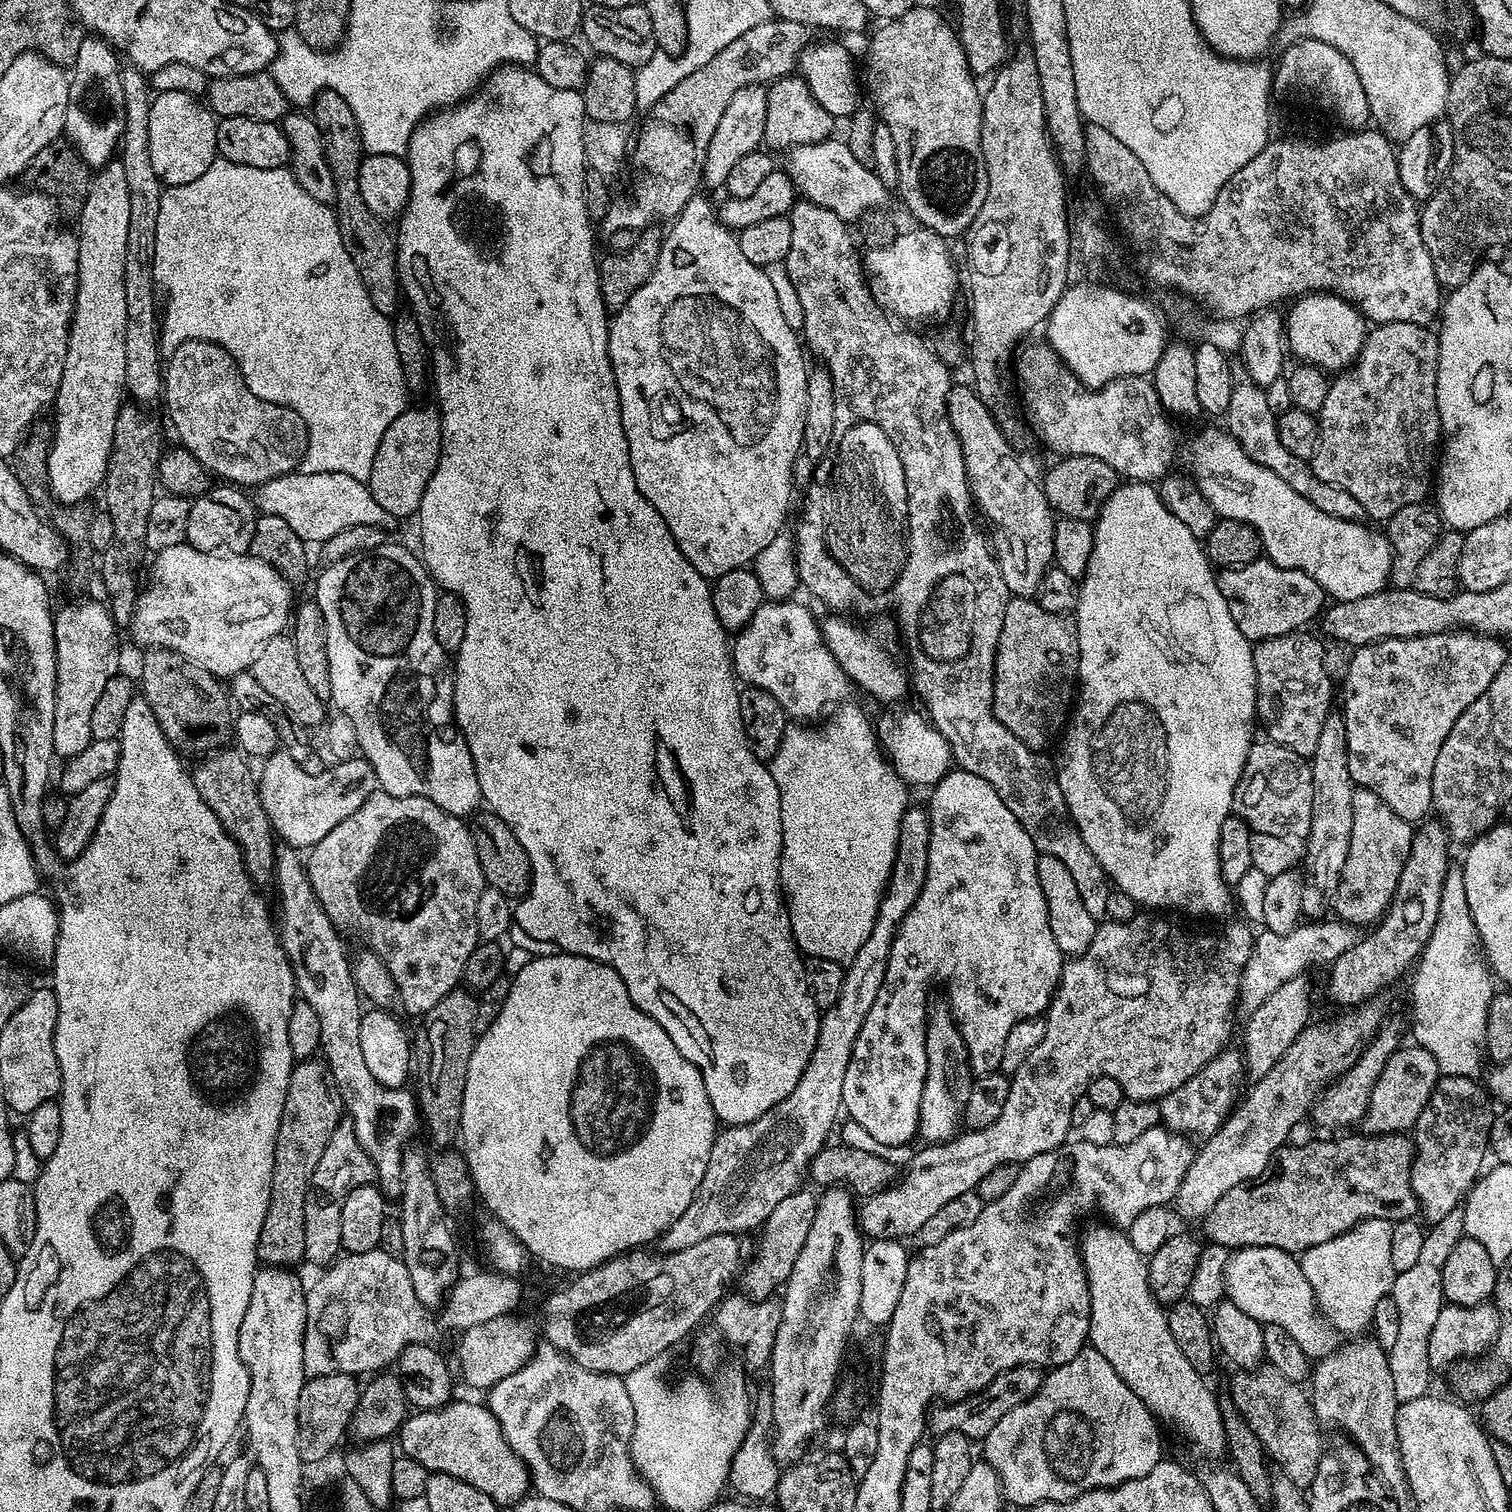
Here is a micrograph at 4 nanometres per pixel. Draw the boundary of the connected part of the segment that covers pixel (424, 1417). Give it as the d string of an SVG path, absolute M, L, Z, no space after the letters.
M453 1399L443 1408L416 1410L400 1425L398 1439L399 1451L405 1456L414 1458L414 1462L422 1462L428 1472L450 1474L454 1478L462 1478L462 1482L470 1482L482 1494L490 1494L490 1498L501 1506L515 1506L529 1495L530 1477L528 1467L520 1461L516 1451L508 1445L498 1418L483 1403L471 1404L468 1400Z

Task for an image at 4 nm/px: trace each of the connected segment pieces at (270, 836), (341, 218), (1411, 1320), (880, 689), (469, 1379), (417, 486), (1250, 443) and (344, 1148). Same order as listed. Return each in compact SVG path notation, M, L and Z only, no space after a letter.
M220 750L201 759L204 761L197 768L191 769L192 781L198 794L202 794L206 806L214 810L214 814L222 822L232 841L243 852L248 875L257 885L269 883L275 870L278 840L260 801L257 777L248 769L249 761L239 751L228 751Z
M320 91L310 106L310 114L318 126L318 130L324 136L326 146L327 164L331 173L334 174L335 202L334 211L336 221L342 234L342 242L370 294L370 302L382 315L392 318L397 315L400 300L402 304L402 289L396 270L396 241L393 233L388 233L389 225L375 216L374 212L365 204L362 194L359 192L359 166L362 159L363 144L360 141L360 132L357 130L357 119L354 118L353 110L334 91Z
M1463 1207L1450 1210L1441 1222L1431 1225L1423 1238L1418 1261L1408 1270L1397 1273L1393 1282L1390 1302L1396 1310L1396 1332L1392 1346L1388 1348L1388 1360L1392 1364L1392 1377L1395 1379L1397 1403L1413 1401L1429 1393L1430 1375L1429 1340L1435 1319L1445 1304L1442 1294L1442 1267L1450 1256L1450 1251L1464 1237L1465 1212Z
M828 614L825 620L822 620L822 631L824 641L830 650L830 654L834 654L834 658L838 662L838 666L842 666L842 670L848 675L848 679L852 681L857 689L860 688L868 696L873 696L876 700L888 704L884 706L892 706L895 700L903 698L907 692L910 692L910 676L906 671L905 665L900 664L884 649L884 644L876 636L871 636L864 628L859 628L856 624L851 624L843 615Z
M516 1314L490 1318L481 1325L470 1326L459 1338L460 1368L464 1371L464 1380L470 1387L483 1390L490 1390L499 1380L526 1366L538 1343L531 1326L519 1320Z
M431 407L405 408L394 422L390 422L390 426L386 426L386 434L382 434L382 442L378 442L378 454L374 454L374 466L366 483L370 494L374 494L374 502L378 502L378 506L382 506L390 516L415 517L419 513L422 494L426 494L426 486L438 466L440 409Z
M1247 378L1237 379L1233 383L1230 406L1226 413L1226 419L1228 419L1226 431L1239 442L1242 450L1246 450L1246 454L1250 454L1250 458L1254 458L1254 462L1258 462L1258 466L1266 466L1266 470L1274 470L1274 474L1278 474L1278 478L1282 478L1282 482L1286 482L1286 486L1290 486L1290 490L1302 494L1302 498L1306 498L1306 502L1314 502L1314 506L1318 506L1318 510L1322 510L1322 514L1330 514L1334 518L1343 520L1363 521L1365 519L1364 508L1358 502L1358 498L1353 498L1349 492L1342 491L1335 484L1322 482L1322 478L1318 478L1314 474L1309 461L1294 458L1294 454L1290 454L1290 450L1286 450L1286 446L1282 446L1282 442L1278 438L1276 417L1277 413L1272 412L1266 403L1266 394L1261 385Z
M342 1120L331 1135L332 1152L322 1150L322 1158L318 1158L318 1166L312 1175L312 1181L306 1194L306 1242L304 1243L304 1260L307 1263L328 1266L342 1252L341 1220L342 1207L350 1190L360 1185L375 1181L376 1168L364 1147L354 1134L352 1120Z

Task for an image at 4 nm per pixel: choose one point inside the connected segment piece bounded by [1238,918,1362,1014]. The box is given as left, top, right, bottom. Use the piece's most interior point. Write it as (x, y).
(1275, 958)

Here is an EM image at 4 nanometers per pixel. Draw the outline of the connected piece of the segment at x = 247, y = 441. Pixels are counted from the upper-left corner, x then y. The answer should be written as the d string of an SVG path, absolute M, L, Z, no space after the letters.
M187 340L179 344L174 351L167 357L166 367L163 369L163 403L168 403L168 416L172 419L172 424L176 427L176 436L179 443L190 454L194 454L194 458L205 472L213 477L221 476L221 481L227 482L232 486L245 486L244 484L253 484L259 486L268 480L273 480L279 476L285 476L288 472L295 472L299 469L300 462L304 458L304 453L308 451L308 427L306 422L302 422L302 418L294 410L283 408L280 404L271 404L262 398L258 398L254 394L250 394L250 390L246 386L243 374L238 370L235 360L225 348L220 348L217 344L210 343L209 340Z

